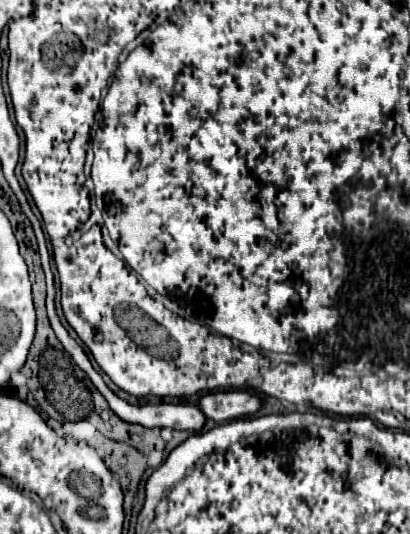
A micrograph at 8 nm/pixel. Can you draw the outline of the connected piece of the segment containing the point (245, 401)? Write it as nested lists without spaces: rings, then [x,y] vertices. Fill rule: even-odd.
[[[220,390],[220,392],[210,392],[200,398],[200,410],[216,420],[216,422],[228,422],[228,420],[238,420],[244,416],[256,414],[264,402],[246,390]]]

